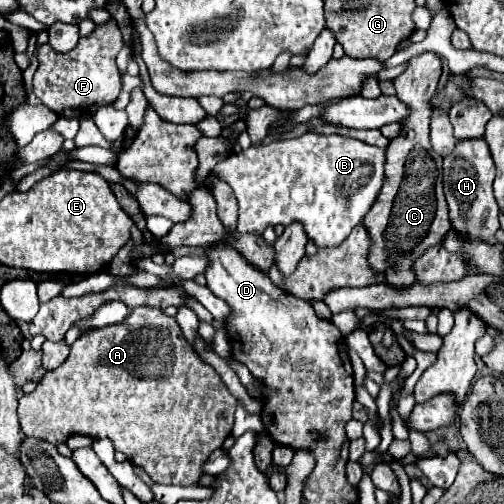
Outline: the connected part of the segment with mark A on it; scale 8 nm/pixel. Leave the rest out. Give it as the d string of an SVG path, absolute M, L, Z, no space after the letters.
M138 305L138 309L130 309L128 317L122 323L116 325L106 325L102 329L88 329L84 331L76 341L74 347L70 347L70 355L68 359L54 371L48 371L42 381L38 383L38 387L32 393L26 393L20 397L18 403L18 417L20 417L20 425L22 425L22 433L26 437L36 437L36 439L44 439L48 443L58 443L58 441L66 441L66 437L70 433L80 433L80 435L88 435L94 439L102 439L108 437L114 443L116 451L122 451L132 463L140 465L146 469L146 473L152 477L154 483L164 483L164 485L196 485L198 479L202 477L202 467L206 463L206 459L210 457L210 453L218 447L222 447L224 439L230 435L232 431L232 423L234 423L234 409L236 409L236 397L226 389L224 381L220 379L220 375L214 371L212 365L204 363L196 351L192 349L192 345L186 341L186 337L182 335L182 329L178 327L174 317L168 317L166 313L160 313L160 309L150 309L146 305Z

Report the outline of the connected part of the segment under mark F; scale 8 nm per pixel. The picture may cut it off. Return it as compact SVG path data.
M114 19L96 25L90 35L80 37L78 45L70 53L54 53L50 43L38 47L38 69L34 73L34 93L60 117L92 117L98 107L112 105L120 93L120 71L116 67L116 55L122 47L122 33Z

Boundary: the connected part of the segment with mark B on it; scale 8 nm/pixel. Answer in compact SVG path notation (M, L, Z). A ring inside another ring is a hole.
M314 131L304 133L296 139L278 139L268 145L250 147L242 153L232 153L228 159L220 161L212 173L222 177L234 189L238 199L238 233L262 233L266 225L290 225L292 221L300 221L308 233L308 237L318 247L334 247L346 239L350 229L362 221L370 205L374 205L386 173L386 149L368 145L360 139L350 139L342 135L320 135Z

